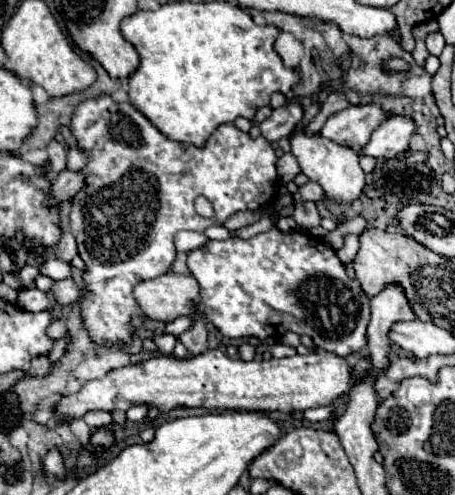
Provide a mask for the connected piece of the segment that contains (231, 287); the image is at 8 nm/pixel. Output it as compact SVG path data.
M273 227L267 233L259 233L251 239L231 237L227 241L209 241L205 247L189 251L191 275L201 285L201 303L205 315L221 331L223 337L283 337L287 331L297 335L309 335L317 347L343 353L343 357L363 351L367 345L369 325L369 297L363 293L359 281L349 279L345 265L337 253L321 239L313 239L303 231L283 233Z

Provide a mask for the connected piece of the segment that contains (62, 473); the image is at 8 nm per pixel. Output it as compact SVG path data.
M49 451L43 459L43 465L45 465L45 473L49 475L55 475L55 477L63 477L63 479L71 479L69 477L69 471L65 469L63 465L63 455L59 451Z

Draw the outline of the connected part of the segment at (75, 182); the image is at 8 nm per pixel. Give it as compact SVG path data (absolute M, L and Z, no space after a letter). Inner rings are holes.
M65 169L55 179L51 179L51 193L47 195L45 205L47 207L61 205L63 201L71 199L83 185L85 185L85 177L81 173L71 173Z

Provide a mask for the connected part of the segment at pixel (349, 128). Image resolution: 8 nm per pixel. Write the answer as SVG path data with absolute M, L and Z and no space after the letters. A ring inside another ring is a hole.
M377 103L357 107L351 105L349 109L331 115L323 125L321 135L335 143L361 149L367 145L371 133L387 119L389 119L387 111Z

